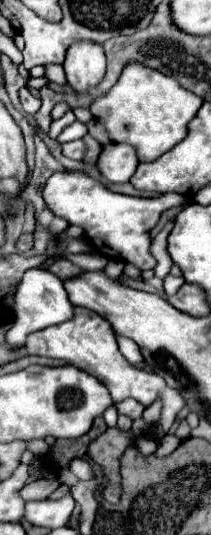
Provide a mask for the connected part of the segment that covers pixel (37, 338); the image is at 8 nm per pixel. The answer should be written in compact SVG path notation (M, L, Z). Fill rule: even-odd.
M77 306L75 316L71 320L29 334L27 342L25 342L25 350L27 350L27 356L49 356L49 358L65 360L65 362L93 374L99 382L103 382L109 388L115 404L125 398L135 398L143 406L149 406L153 400L157 400L157 396L161 396L161 400L163 400L161 426L165 430L165 434L171 430L177 412L185 406L185 400L179 394L179 390L169 388L159 374L139 370L125 360L125 356L117 348L117 338L115 338L111 324L105 318L101 318L99 314L95 314L93 310Z

